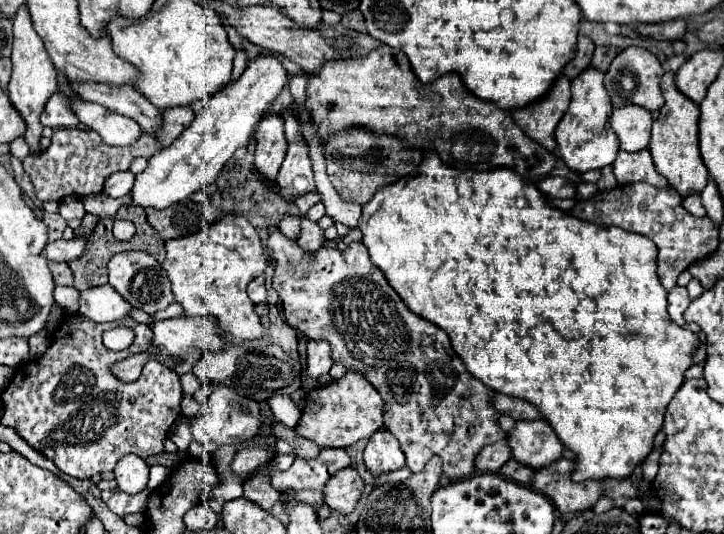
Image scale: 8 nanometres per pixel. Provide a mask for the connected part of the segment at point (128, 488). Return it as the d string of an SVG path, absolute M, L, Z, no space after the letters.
M126 455L114 469L114 475L120 491L128 495L136 495L148 483L148 465L136 455Z

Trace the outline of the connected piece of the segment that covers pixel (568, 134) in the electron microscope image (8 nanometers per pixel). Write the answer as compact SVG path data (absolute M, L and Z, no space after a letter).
M588 67L572 81L570 107L556 127L556 143L558 143L560 157L572 171L584 173L590 169L602 169L604 165L610 165L616 159L616 153L620 149L618 137L610 125L612 105L602 85L602 77L604 77L602 71Z

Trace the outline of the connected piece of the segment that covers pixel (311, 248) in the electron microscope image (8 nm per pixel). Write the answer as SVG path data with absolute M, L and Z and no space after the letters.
M302 217L302 233L298 237L298 245L306 251L306 253L314 253L318 249L322 249L324 245L324 229L318 227L318 223L308 221L306 217Z

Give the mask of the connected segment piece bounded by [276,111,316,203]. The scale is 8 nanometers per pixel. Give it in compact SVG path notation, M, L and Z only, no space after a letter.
M284 111L284 127L288 139L288 153L276 177L276 189L284 201L294 203L298 197L314 191L316 185L312 177L308 145L300 141L300 121L294 113Z

